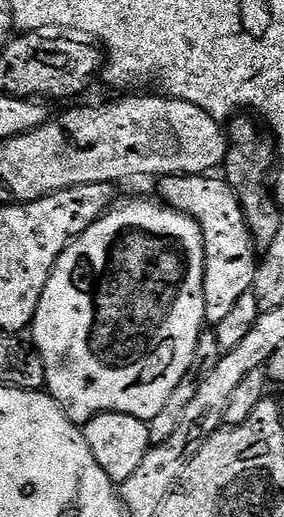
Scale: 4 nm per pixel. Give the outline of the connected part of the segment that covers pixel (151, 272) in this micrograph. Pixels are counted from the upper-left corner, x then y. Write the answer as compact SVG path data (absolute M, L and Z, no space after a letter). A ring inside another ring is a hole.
M151 200L152 202L132 202L129 206L123 204L117 205L115 208L102 215L94 225L86 228L86 232L82 232L82 236L76 241L71 242L69 246L62 252L62 256L57 260L56 266L52 269L50 280L46 284L46 288L42 292L42 300L38 300L38 308L36 315L30 327L31 345L40 354L40 359L44 365L44 384L47 393L51 394L57 402L64 408L65 414L77 424L89 422L95 414L125 414L126 416L134 416L135 418L150 419L158 416L158 412L162 412L162 407L166 405L166 400L170 400L170 392L174 392L174 388L178 388L178 380L182 380L182 376L186 376L186 372L190 369L190 360L194 360L196 349L200 346L200 339L202 331L205 329L206 323L204 321L204 241L202 240L202 232L198 228L196 221L190 216L179 214L177 210L165 208L159 201Z

